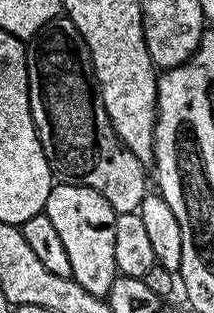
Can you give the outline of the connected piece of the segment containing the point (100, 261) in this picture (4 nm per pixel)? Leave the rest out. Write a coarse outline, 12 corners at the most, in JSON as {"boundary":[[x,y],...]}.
{"boundary":[[55,183],[44,209],[88,294],[110,292],[112,206],[82,184]]}

